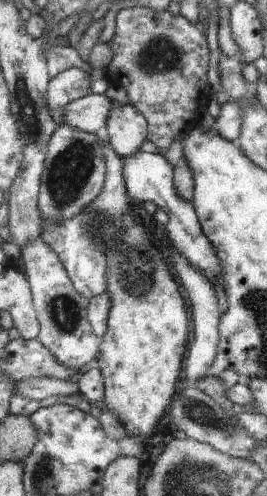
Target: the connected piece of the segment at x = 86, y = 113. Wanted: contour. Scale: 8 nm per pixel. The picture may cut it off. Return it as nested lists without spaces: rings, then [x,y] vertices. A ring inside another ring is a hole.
[[[93,93],[74,100],[69,106],[65,106],[64,124],[73,125],[73,128],[83,132],[102,134],[115,106],[113,102],[106,94]]]

